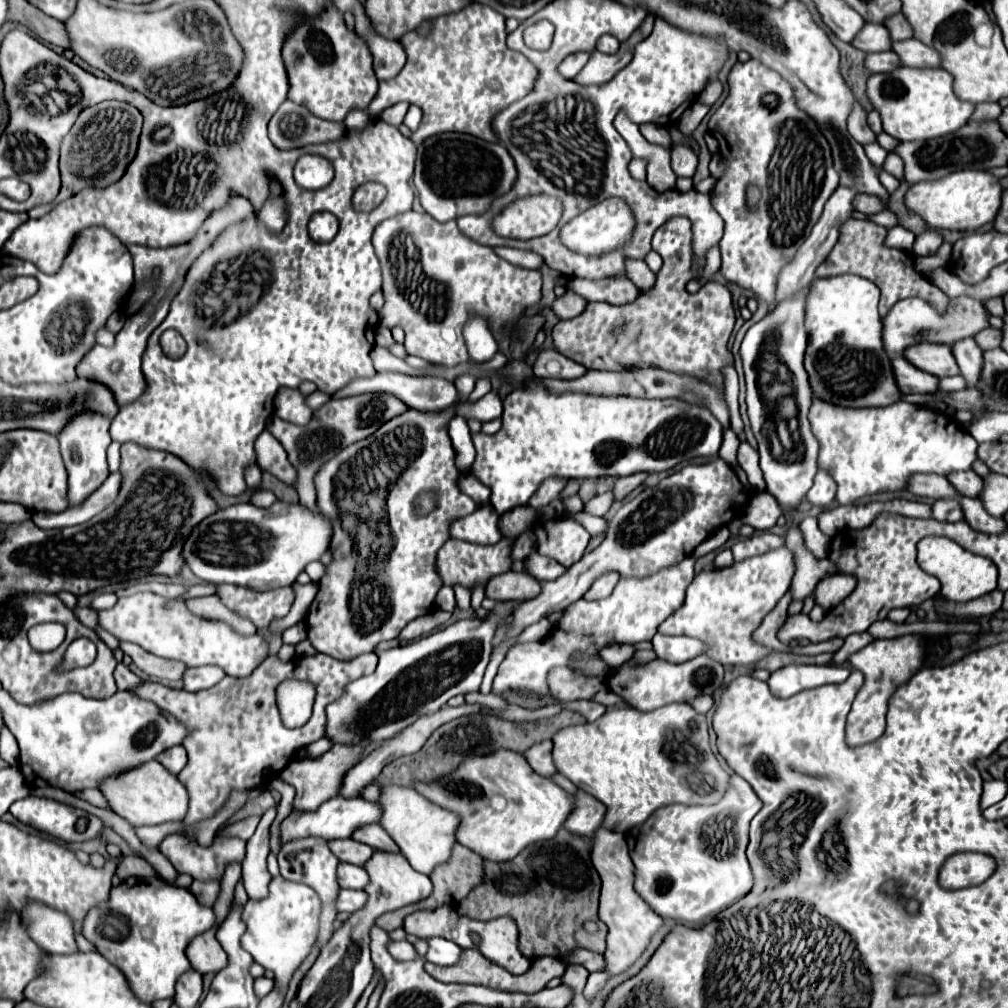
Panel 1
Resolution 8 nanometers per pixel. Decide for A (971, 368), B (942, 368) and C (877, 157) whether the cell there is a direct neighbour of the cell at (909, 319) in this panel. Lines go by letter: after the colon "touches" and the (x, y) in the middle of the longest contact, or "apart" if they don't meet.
A: touches (961, 339)
B: touches (926, 341)
C: apart

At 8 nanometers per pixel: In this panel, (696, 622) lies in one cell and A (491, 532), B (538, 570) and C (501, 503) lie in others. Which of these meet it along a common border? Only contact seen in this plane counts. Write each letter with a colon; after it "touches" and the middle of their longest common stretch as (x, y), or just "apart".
A: apart
B: apart
C: apart

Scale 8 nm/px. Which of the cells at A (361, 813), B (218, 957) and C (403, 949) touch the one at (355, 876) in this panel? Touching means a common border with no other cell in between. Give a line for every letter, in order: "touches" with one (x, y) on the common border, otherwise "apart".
A: apart
B: apart
C: apart

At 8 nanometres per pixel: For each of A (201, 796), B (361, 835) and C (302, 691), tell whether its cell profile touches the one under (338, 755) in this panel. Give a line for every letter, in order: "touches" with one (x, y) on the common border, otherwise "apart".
A: touches (284, 766)
B: apart
C: apart

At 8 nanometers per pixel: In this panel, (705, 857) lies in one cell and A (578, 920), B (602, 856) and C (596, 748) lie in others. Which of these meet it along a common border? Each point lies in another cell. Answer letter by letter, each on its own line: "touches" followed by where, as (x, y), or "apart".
A: apart
B: touches (633, 881)
C: touches (653, 813)

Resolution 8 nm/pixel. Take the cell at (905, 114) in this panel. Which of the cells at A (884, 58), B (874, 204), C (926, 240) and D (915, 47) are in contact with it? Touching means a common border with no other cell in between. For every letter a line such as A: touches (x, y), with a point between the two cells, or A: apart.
A: touches (887, 71)
B: apart
C: apart
D: touches (920, 67)

